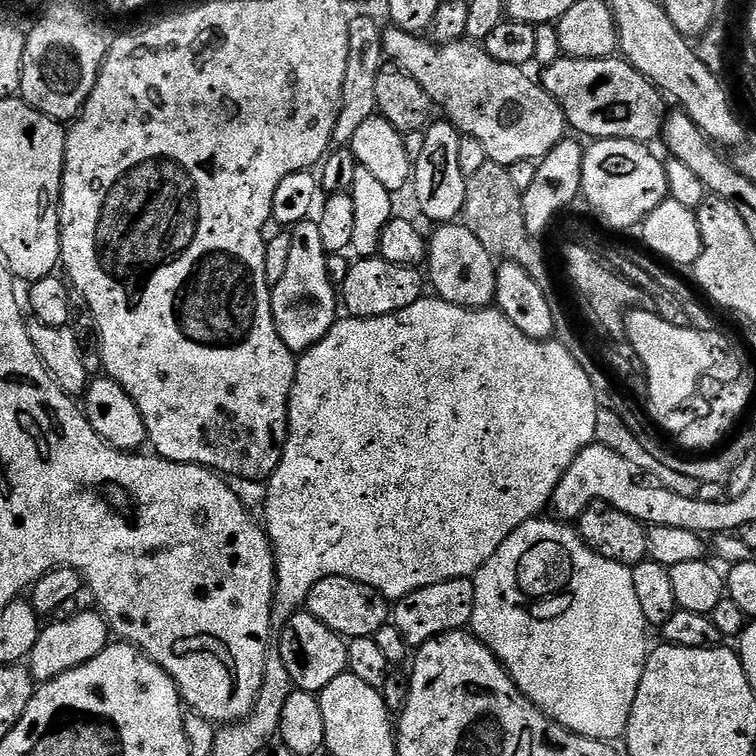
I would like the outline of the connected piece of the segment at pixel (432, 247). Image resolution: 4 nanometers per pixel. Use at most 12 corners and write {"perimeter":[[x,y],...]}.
{"perimeter":[[460,222],[428,241],[439,299],[486,308],[497,261]]}

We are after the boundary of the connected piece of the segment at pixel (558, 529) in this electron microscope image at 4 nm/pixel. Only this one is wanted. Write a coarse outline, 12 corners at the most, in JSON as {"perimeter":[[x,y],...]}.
{"perimeter":[[527,520],[470,631],[551,720],[616,742],[650,651],[632,568]]}

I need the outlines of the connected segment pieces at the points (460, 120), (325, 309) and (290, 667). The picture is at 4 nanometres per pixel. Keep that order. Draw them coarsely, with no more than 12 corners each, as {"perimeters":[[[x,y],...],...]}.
{"perimeters":[[[383,29],[384,54],[495,164],[541,161],[564,111],[476,42]],[[291,225],[272,313],[294,354],[336,325],[338,288],[322,230]],[[307,610],[279,629],[293,685],[319,692],[348,671],[348,645]]]}

